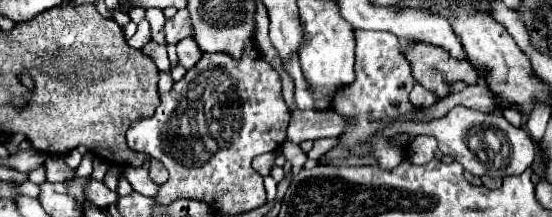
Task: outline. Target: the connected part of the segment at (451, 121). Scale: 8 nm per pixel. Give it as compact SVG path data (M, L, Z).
M456 107L454 111L450 111L450 115L436 119L436 123L397 122L376 132L376 134L385 137L393 137L400 133L436 137L438 147L444 155L454 157L456 163L460 163L466 171L470 171L472 175L478 175L478 177L520 175L534 161L534 141L530 139L530 135L524 129L510 125L504 117L470 111L466 107Z

